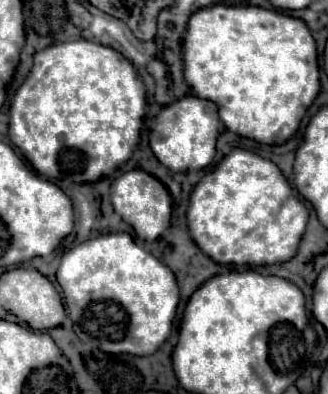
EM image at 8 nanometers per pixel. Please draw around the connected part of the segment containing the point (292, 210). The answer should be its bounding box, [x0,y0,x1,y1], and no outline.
[188,149,308,265]

